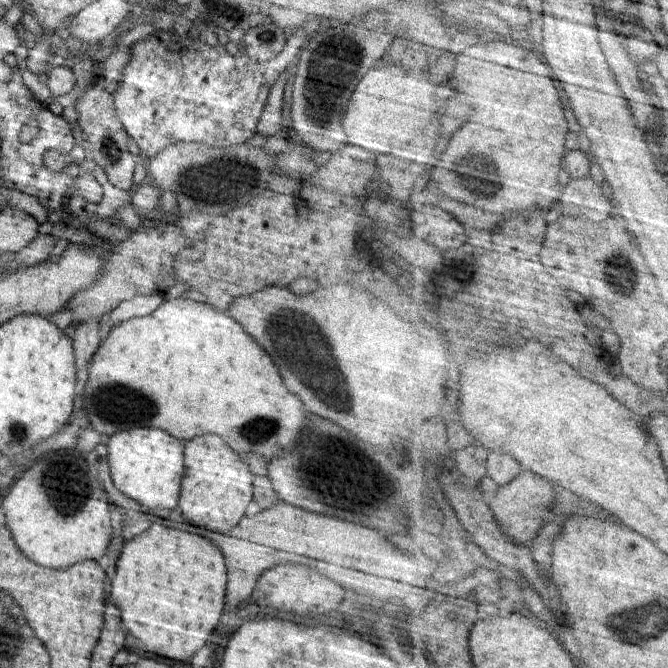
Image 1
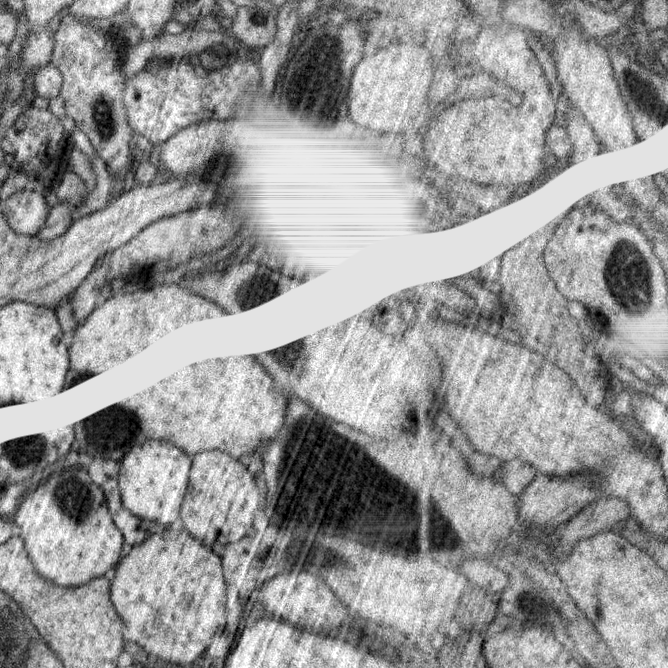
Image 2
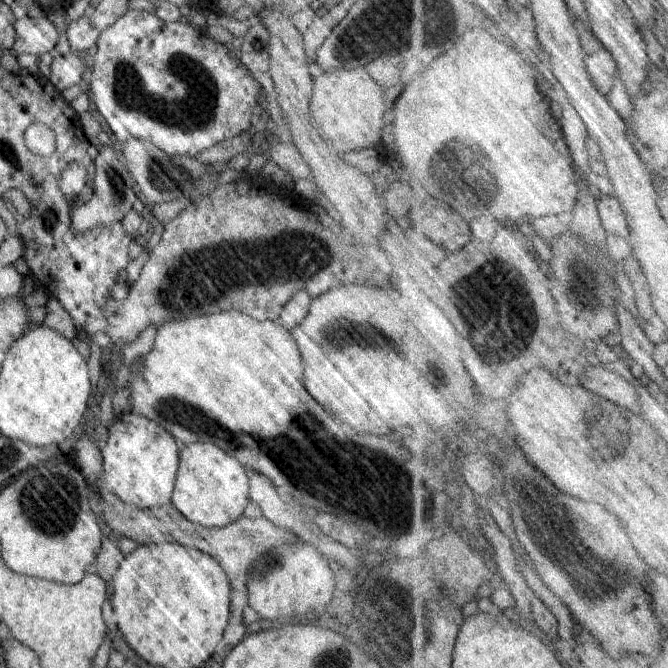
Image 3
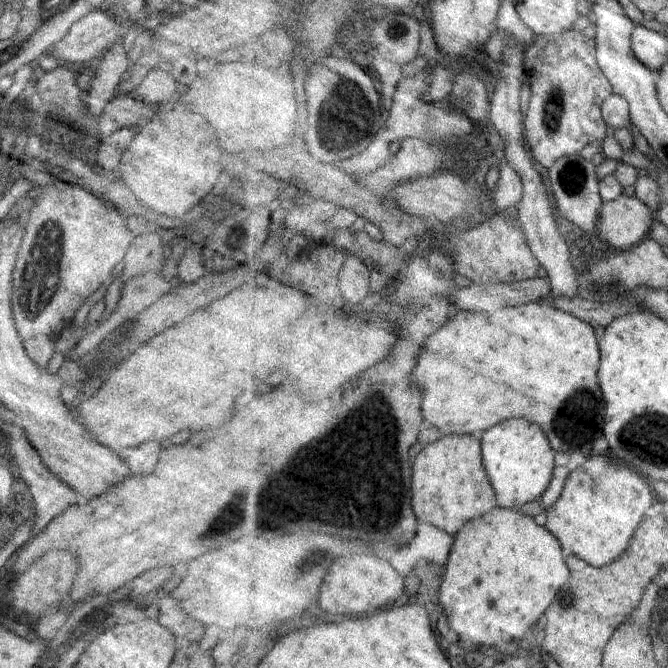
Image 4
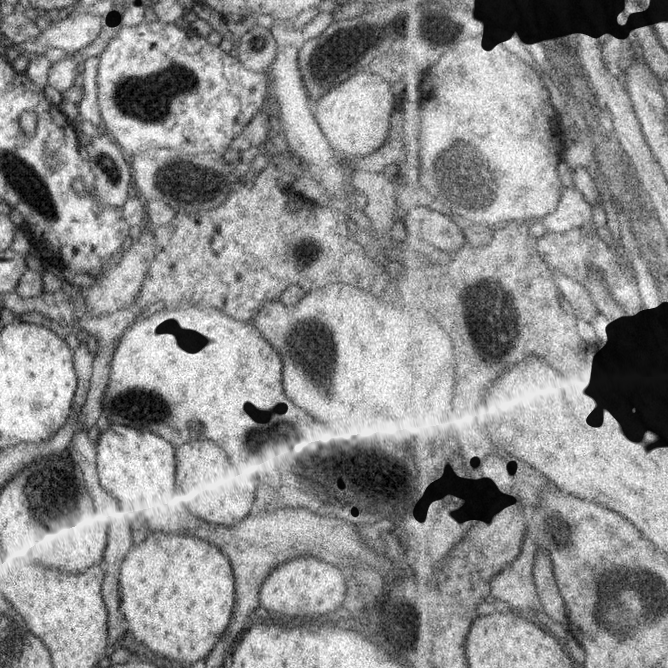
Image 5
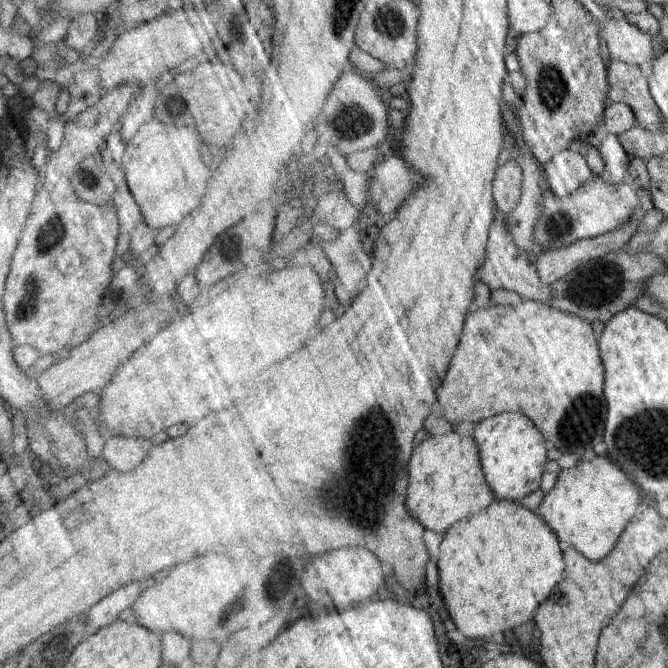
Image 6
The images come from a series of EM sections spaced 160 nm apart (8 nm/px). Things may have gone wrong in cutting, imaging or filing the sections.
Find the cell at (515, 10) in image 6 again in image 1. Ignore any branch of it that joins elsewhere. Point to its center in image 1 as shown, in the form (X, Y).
(92, 23)

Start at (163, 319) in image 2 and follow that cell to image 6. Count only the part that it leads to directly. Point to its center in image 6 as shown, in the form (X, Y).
(532, 359)

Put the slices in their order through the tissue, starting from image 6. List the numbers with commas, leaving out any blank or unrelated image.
6, 4, 2, 1, 5, 3

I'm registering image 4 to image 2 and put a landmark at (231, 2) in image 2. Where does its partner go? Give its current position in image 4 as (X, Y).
(429, 16)

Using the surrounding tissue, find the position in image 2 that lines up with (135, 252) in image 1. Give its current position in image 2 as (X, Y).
(128, 239)

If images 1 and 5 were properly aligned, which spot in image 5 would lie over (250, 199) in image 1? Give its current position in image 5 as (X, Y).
(244, 201)

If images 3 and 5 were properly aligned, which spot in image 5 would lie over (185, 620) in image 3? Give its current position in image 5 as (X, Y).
(191, 618)

